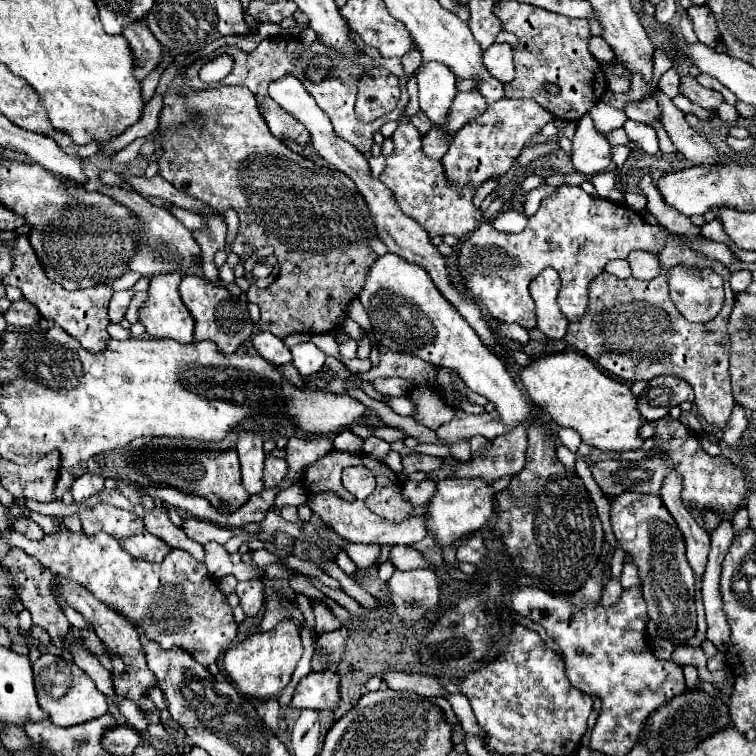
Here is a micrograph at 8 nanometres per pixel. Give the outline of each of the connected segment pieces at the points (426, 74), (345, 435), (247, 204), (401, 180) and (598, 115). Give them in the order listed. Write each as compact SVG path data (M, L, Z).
M420 64L416 72L420 90L420 108L440 128L446 120L446 112L456 96L456 78L444 64Z
M342 430L340 434L336 434L334 438L334 446L336 450L342 450L342 452L350 452L350 454L358 454L362 450L362 438L352 434L350 430Z
M186 64L186 66L182 66L182 68L176 70L176 74L174 74L174 78L172 78L172 82L170 82L170 86L168 86L168 90L166 90L166 94L164 94L164 106L162 106L162 112L160 112L160 136L158 136L156 140L146 142L146 144L142 146L142 150L140 150L142 156L148 156L150 152L162 148L166 154L160 158L158 166L160 166L160 176L162 176L164 180L168 180L172 186L176 186L178 190L186 192L188 196L194 196L194 198L206 202L208 206L212 206L214 210L218 210L218 212L222 212L222 214L224 214L228 208L234 208L234 210L238 212L240 224L242 224L242 236L240 236L240 250L232 250L234 254L238 254L238 256L242 258L242 256L254 254L258 248L264 248L264 246L274 248L274 254L276 254L276 258L278 258L278 262L280 262L278 278L265 289L259 289L255 283L251 283L246 292L246 296L248 293L249 301L255 301L258 306L260 306L260 312L262 312L260 322L258 322L260 330L268 330L268 332L276 334L278 338L284 338L284 336L288 336L288 334L292 334L292 332L318 334L318 332L314 332L314 292L322 292L322 332L334 330L334 328L338 326L338 318L346 316L346 306L348 306L354 298L358 298L358 292L360 292L360 288L364 286L364 276L366 276L368 268L374 264L374 260L378 258L376 252L374 252L374 250L370 248L370 244L368 244L370 238L376 236L376 230L374 230L374 224L372 224L372 218L370 218L370 212L368 212L368 206L366 206L364 198L360 196L356 184L354 184L348 176L344 176L340 170L332 170L332 168L326 168L326 166L318 166L318 164L314 164L312 160L306 160L306 158L302 158L300 154L294 154L290 148L284 146L284 142L272 138L270 132L268 132L268 126L264 124L264 118L260 116L256 98L254 98L252 92L248 92L248 88L244 88L244 86L224 86L224 90L222 90L222 88L210 88L210 90L184 88L184 84L186 84L186 68L188 68L188 66L190 66L190 64Z
M412 122L400 124L392 134L392 140L394 152L386 158L388 164L380 174L380 180L394 192L400 210L406 216L414 218L430 238L446 234L462 238L470 234L482 220L482 210L474 208L472 204L476 188L472 188L470 184L452 184L452 180L448 180L442 162L432 160L422 152L422 136Z
M602 100L596 102L596 106L590 110L590 116L594 120L594 128L598 128L598 132L602 134L610 134L612 130L622 128L628 120L620 108L614 108Z

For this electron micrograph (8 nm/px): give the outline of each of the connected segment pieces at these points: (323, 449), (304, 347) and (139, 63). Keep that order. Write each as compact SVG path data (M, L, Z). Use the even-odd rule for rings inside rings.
M290 438L288 448L286 448L286 462L288 462L288 480L280 484L280 488L288 488L294 476L298 476L308 464L316 462L324 454L332 450L332 440L328 438L316 438L316 440L300 440L300 438Z
M312 342L296 344L290 352L292 352L292 364L296 366L296 370L302 376L310 376L310 374L318 372L326 360L326 354Z
M134 24L132 28L124 28L122 36L128 40L134 58L134 78L142 82L156 66L162 52L160 42L144 28L144 24Z

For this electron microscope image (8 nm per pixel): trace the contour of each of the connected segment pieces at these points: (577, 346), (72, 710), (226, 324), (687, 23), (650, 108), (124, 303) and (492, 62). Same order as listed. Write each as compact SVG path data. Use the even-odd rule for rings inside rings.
M668 244L668 248L660 252L659 261L662 274L654 280L620 280L608 272L596 276L590 282L588 310L578 322L568 324L564 340L576 352L598 364L598 368L602 368L606 374L616 376L616 380L622 382L652 380L654 376L662 374L672 374L686 380L696 394L698 412L710 424L724 428L736 404L732 398L732 386L728 376L730 350L726 332L726 322L734 304L734 292L728 284L730 270L724 268L724 264L712 264L710 260L706 262L704 256L696 256L694 252L688 252L688 248L676 248L676 244ZM676 264L682 264L686 268L710 268L722 276L726 302L716 320L712 320L712 324L692 324L678 312L676 304L670 300L668 272Z
M42 654L34 664L34 682L38 704L44 712L50 714L50 720L60 726L76 726L92 718L100 718L108 712L106 696L96 688L92 678L80 670L72 660L62 658L60 654Z
M188 274L180 282L180 296L196 320L194 340L212 340L212 342L216 342L220 352L232 354L244 344L244 340L248 340L252 336L254 324L250 320L246 306L240 306L238 300L234 300L234 296L230 294L230 290L226 286L218 286L206 278Z
M685 12L682 16L680 27L686 42L690 44L698 42L698 38L692 27L692 21L687 12Z
M646 96L646 98L640 100L640 102L628 104L628 106L624 108L624 112L626 112L626 116L628 116L630 120L642 122L642 124L652 124L654 120L660 118L660 116L658 116L658 114L660 114L658 104L656 104L650 96Z
M122 290L122 292L114 292L112 300L110 300L110 308L108 308L108 316L110 316L110 322L118 324L124 320L124 314L126 314L126 308L132 300L132 292L134 290Z
M492 44L484 52L484 64L488 64L488 72L496 76L502 84L514 80L514 64L512 64L512 46L510 44Z

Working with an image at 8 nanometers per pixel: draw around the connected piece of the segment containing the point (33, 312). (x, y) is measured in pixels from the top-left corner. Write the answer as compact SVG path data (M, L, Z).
M24 298L12 302L10 310L4 314L6 322L12 324L12 326L34 326L40 322L40 316L38 316L38 310Z

